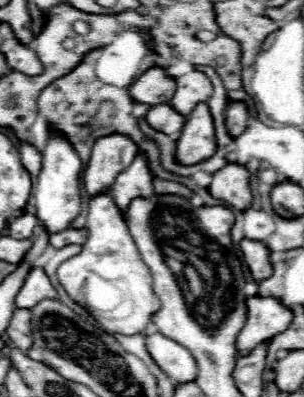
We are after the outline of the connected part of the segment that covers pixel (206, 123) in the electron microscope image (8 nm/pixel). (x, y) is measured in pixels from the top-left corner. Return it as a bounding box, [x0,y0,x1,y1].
[177,102,217,164]

